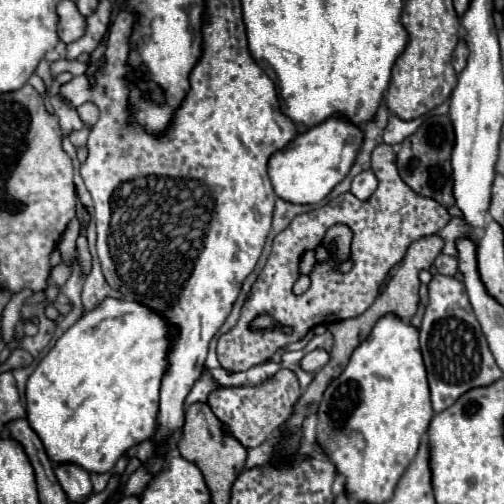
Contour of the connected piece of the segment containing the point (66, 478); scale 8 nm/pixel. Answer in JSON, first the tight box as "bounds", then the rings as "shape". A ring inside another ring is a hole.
{"bounds":[55,464,93,502],"shape":[[[55,464],[55,476],[71,502],[85,502],[87,496],[93,492],[89,472],[77,464]]]}

